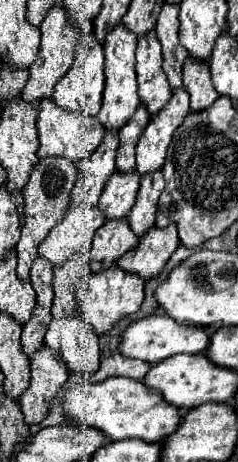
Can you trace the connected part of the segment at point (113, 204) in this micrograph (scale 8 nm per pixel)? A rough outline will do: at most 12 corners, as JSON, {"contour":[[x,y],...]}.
{"contour":[[116,172],[98,202],[106,220],[130,214],[138,196],[138,172]]}

